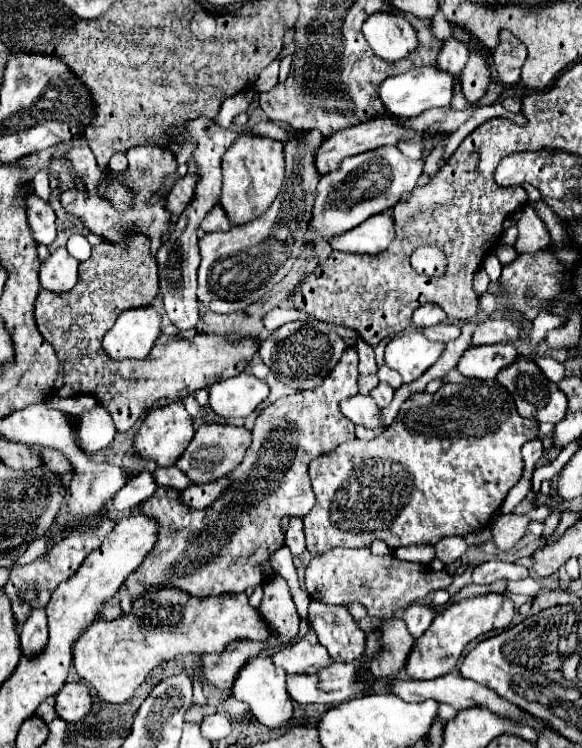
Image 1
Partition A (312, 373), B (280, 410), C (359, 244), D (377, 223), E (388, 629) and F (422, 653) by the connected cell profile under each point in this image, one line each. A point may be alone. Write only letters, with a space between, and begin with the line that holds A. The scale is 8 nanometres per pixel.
A
B
C D
E
F

